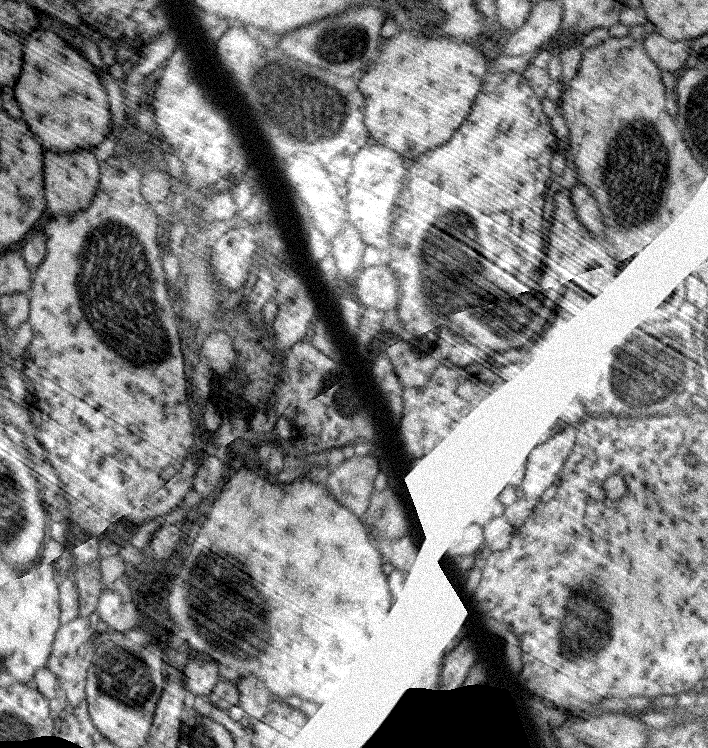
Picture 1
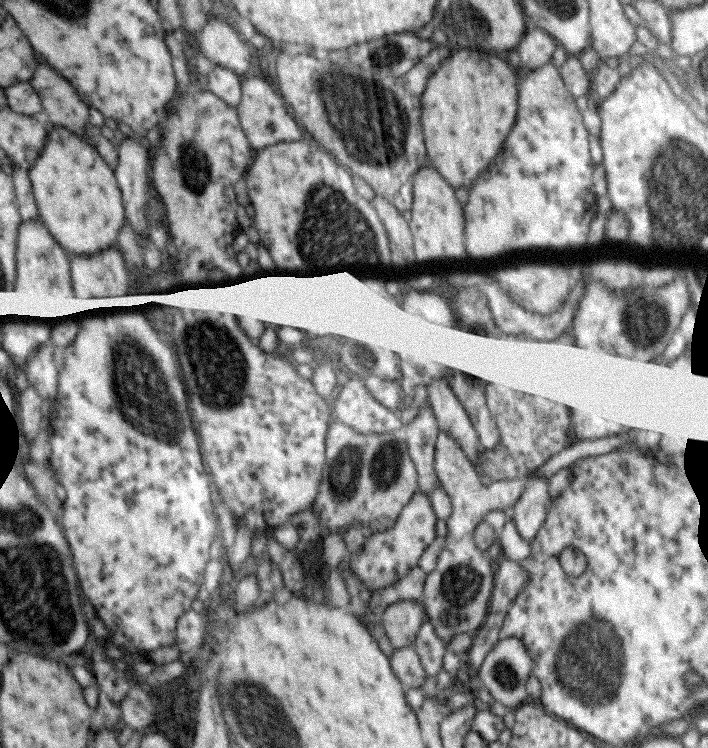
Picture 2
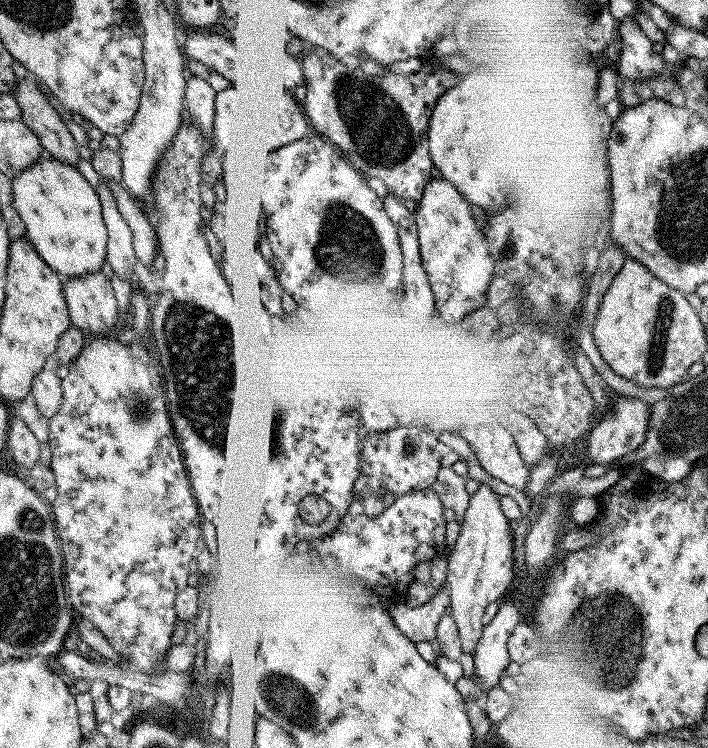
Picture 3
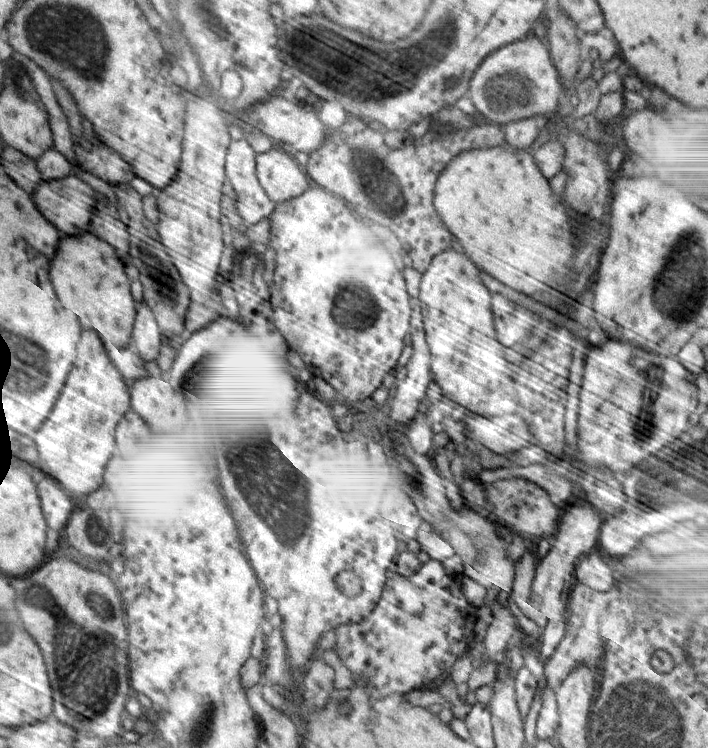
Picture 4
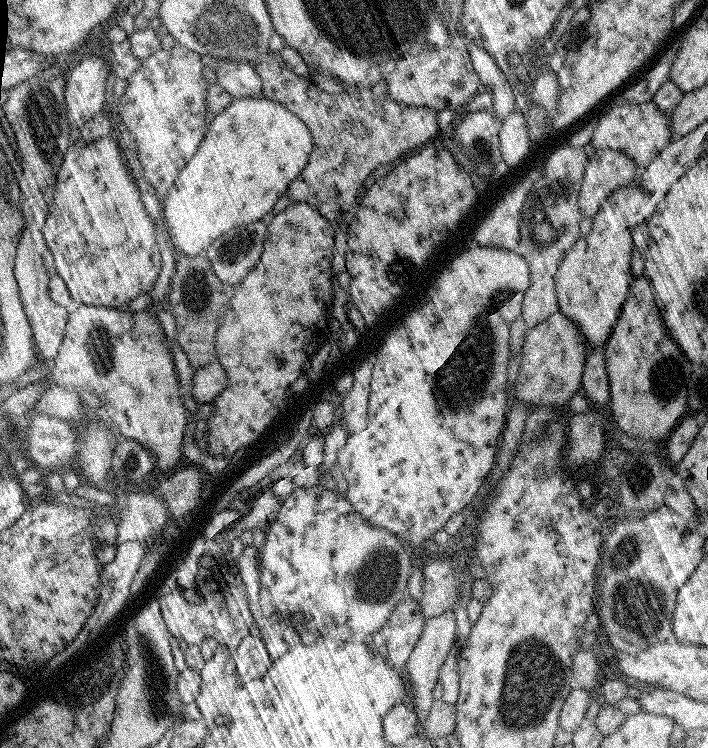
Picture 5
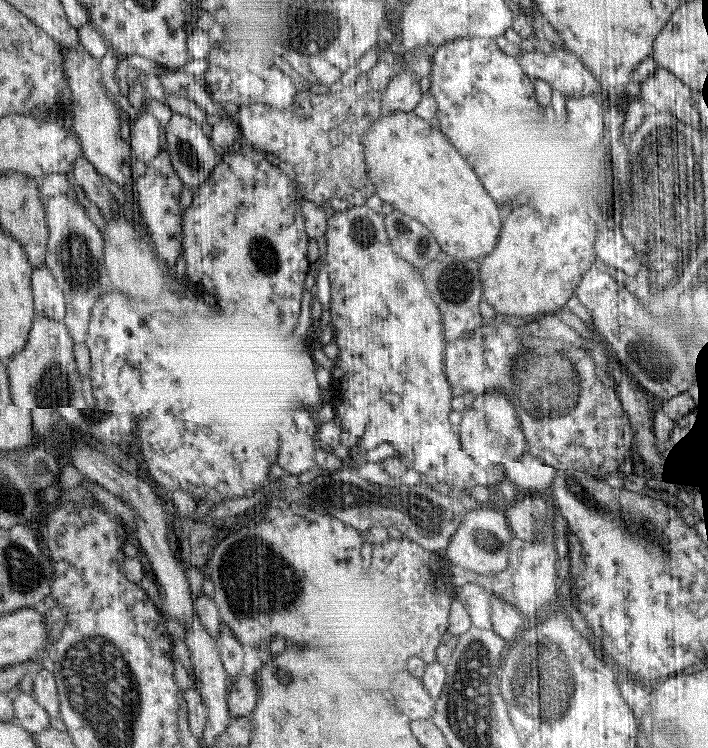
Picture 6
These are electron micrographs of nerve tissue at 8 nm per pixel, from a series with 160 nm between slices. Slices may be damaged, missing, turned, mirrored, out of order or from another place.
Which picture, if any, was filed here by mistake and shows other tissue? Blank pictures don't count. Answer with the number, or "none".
none

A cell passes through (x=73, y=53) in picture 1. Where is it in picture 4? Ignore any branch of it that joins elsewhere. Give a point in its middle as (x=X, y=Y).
(x=91, y=282)

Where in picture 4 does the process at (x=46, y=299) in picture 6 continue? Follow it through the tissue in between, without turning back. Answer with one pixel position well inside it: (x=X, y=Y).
(x=146, y=340)

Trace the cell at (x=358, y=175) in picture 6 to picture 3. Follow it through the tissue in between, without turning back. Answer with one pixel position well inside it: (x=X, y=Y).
(x=382, y=124)

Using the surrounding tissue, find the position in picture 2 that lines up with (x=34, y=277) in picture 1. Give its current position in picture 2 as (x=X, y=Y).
(x=57, y=349)

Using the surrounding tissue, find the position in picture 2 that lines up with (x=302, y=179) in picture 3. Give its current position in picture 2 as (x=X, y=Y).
(x=292, y=176)

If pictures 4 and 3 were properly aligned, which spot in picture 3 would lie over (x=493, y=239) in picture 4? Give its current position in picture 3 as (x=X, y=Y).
(x=490, y=184)

